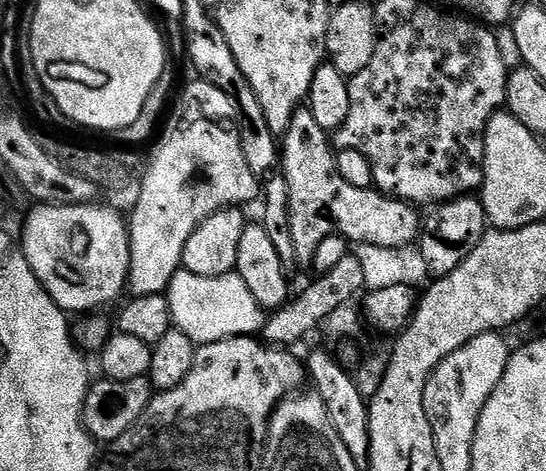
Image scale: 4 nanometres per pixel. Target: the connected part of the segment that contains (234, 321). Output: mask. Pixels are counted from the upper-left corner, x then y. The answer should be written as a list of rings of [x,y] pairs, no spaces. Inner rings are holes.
[[[181,268],[168,284],[166,296],[172,312],[172,323],[181,329],[198,347],[231,337],[250,337],[264,328],[266,310],[250,295],[246,282],[236,272],[221,277],[194,275]]]

